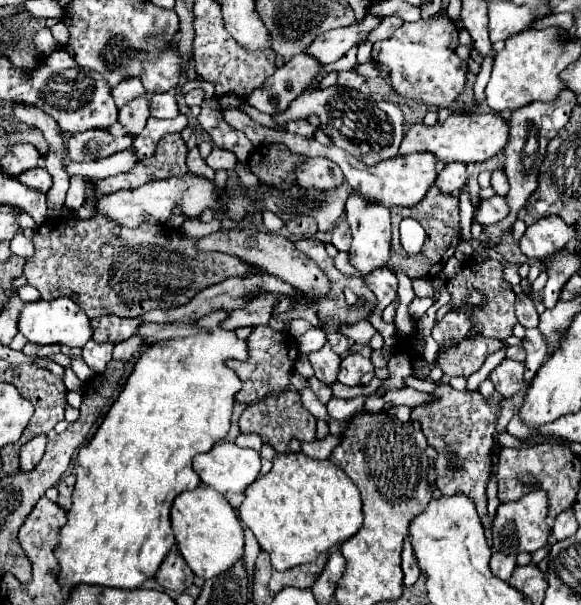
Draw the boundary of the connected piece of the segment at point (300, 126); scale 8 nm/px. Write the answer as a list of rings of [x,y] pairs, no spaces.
[[[292,120],[292,122],[286,124],[286,130],[302,134],[302,136],[312,136],[314,130],[316,130],[316,126],[312,126],[308,120]]]

